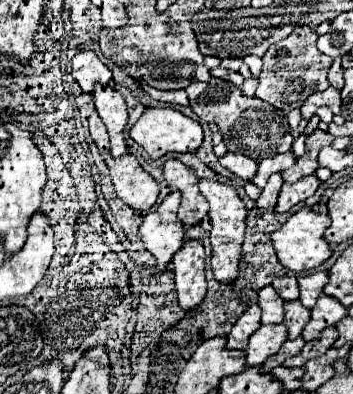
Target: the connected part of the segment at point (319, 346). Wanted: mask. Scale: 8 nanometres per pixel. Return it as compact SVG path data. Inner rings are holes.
M327 327L327 329L323 329L323 333L321 333L317 339L305 343L305 347L303 347L303 351L301 351L299 355L287 357L283 365L285 365L285 367L303 367L309 359L319 357L319 355L323 355L327 349L331 349L331 345L333 345L335 339L337 339L337 329L335 329L335 327Z

